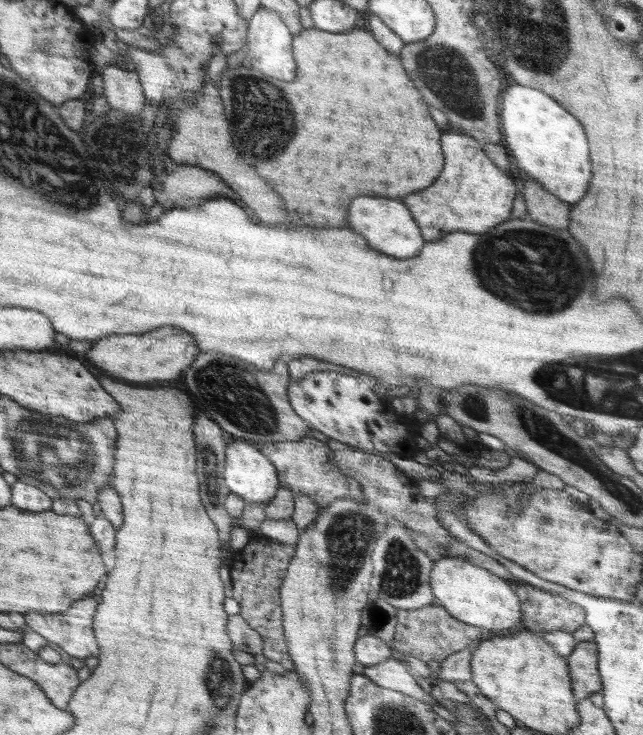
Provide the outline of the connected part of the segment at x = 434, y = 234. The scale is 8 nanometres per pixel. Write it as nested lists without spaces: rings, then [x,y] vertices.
[[[454,130],[442,134],[442,150],[446,162],[436,182],[416,194],[402,198],[420,227],[425,242],[442,240],[455,231],[484,233],[509,220],[514,197],[520,191],[519,182],[496,166],[484,154],[482,144],[467,134]]]

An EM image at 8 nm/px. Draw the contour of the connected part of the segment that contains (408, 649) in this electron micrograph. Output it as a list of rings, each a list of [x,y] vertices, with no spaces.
[[[438,604],[408,610],[398,609],[396,616],[397,623],[392,644],[395,653],[409,654],[420,658],[425,663],[430,660],[442,662],[451,654],[470,647],[472,642],[487,634],[487,631],[479,626],[472,626],[454,618],[443,606]]]

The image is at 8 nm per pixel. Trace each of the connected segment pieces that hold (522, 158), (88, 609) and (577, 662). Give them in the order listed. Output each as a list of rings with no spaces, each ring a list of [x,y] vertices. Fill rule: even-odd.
[[[509,81],[501,94],[499,111],[503,143],[523,174],[538,181],[544,190],[560,200],[570,204],[578,202],[587,192],[592,172],[589,144],[580,121],[542,90]]]
[[[95,596],[92,598],[84,598],[72,604],[64,614],[38,614],[38,612],[28,612],[26,618],[26,625],[34,632],[43,636],[47,641],[54,642],[66,654],[80,660],[85,660],[89,656],[98,656],[99,649],[95,632],[93,631],[93,618],[96,614],[99,599]]]
[[[580,642],[567,657],[573,695],[577,700],[589,698],[594,692],[603,689],[598,670],[597,645]]]

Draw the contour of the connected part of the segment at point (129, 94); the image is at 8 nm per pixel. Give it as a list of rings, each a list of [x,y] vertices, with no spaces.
[[[113,61],[103,69],[101,77],[103,96],[111,108],[140,114],[146,99],[136,72],[128,71],[120,63]]]

